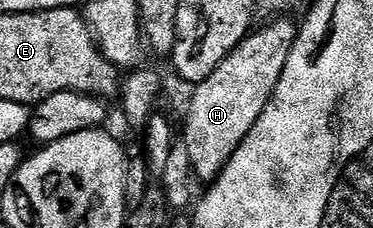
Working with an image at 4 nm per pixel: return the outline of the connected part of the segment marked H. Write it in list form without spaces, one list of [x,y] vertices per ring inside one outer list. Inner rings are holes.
[[[273,18],[265,23],[269,24],[263,25],[258,32],[257,29],[250,31],[240,46],[231,50],[231,54],[227,54],[227,58],[219,62],[219,66],[206,80],[192,89],[193,97],[189,100],[189,113],[185,116],[183,142],[187,146],[187,154],[191,154],[193,175],[198,181],[212,182],[217,179],[223,166],[227,166],[231,154],[239,150],[243,138],[251,134],[251,126],[259,122],[259,114],[263,114],[267,102],[273,96],[275,86],[283,74],[283,66],[287,66],[287,58],[297,41],[298,25],[289,18]]]

